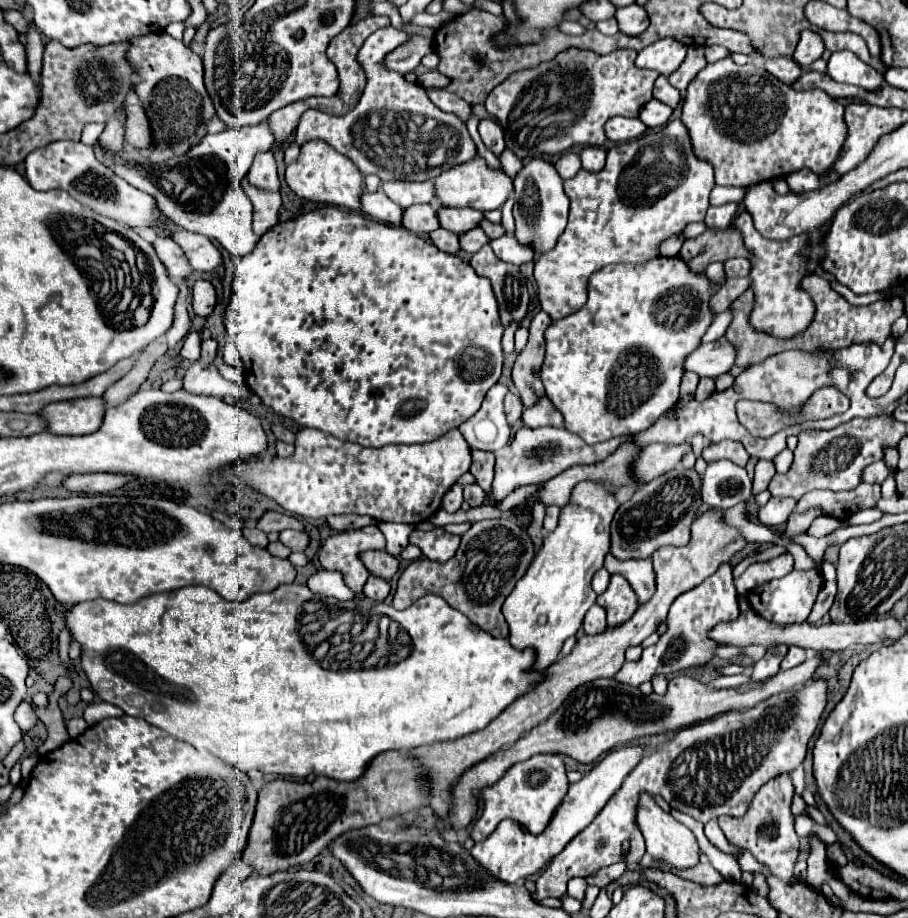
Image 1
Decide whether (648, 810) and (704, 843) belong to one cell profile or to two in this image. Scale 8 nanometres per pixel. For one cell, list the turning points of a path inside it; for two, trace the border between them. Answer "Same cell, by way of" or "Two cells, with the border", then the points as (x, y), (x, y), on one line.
Two cells, with the border (670, 813), (679, 823), (683, 823), (683, 825), (693, 831), (701, 852)

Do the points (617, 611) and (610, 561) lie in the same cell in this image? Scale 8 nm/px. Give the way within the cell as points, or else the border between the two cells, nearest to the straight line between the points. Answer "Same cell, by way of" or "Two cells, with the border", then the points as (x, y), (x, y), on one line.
Two cells, with the border (611, 576), (618, 574), (626, 578), (626, 581), (630, 583), (630, 587), (632, 587), (634, 593), (637, 595), (637, 602), (639, 606)

